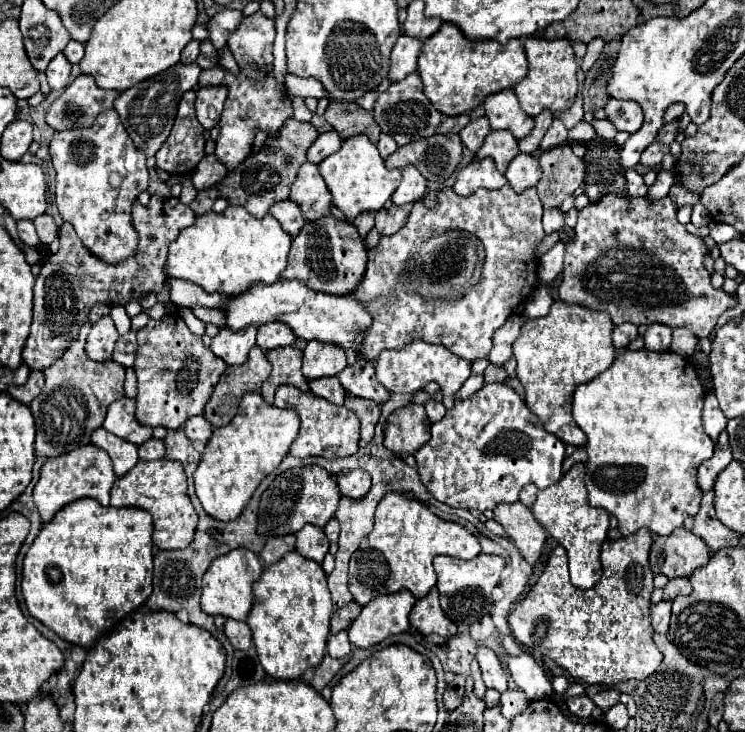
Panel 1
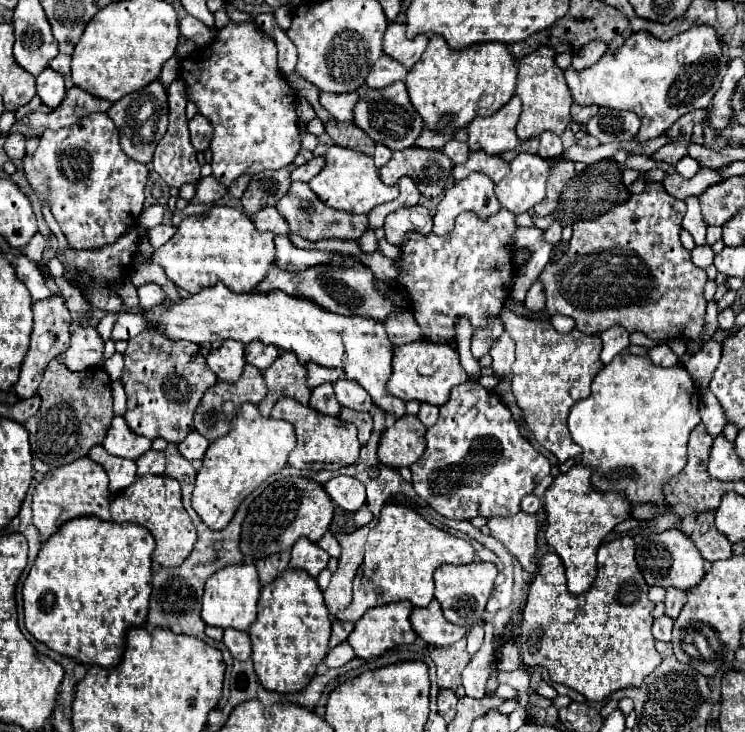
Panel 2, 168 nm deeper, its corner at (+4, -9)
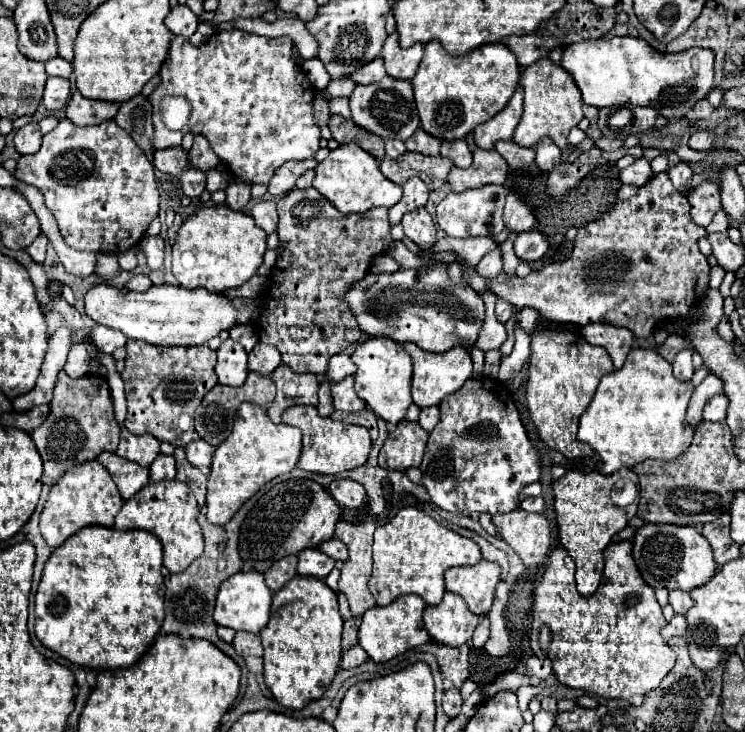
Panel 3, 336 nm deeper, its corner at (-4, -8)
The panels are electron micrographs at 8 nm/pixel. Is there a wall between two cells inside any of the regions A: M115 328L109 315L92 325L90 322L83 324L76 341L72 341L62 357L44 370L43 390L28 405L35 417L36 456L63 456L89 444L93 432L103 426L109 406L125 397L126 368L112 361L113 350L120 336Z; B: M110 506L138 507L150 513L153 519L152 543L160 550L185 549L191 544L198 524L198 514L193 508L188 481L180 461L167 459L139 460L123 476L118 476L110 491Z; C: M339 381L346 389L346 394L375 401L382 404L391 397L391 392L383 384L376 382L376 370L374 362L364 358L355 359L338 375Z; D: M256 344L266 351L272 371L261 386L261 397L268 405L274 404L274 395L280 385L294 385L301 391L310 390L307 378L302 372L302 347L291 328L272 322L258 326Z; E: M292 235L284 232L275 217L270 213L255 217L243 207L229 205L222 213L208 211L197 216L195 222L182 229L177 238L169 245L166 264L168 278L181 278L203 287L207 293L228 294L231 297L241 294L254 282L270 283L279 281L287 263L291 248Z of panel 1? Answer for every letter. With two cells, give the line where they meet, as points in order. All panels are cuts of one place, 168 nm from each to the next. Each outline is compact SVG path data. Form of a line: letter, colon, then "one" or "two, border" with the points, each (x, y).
A: two, border (91, 325), (86, 336), (86, 353), (93, 360), (111, 360)
B: one
C: one
D: two, border (297, 343), (276, 346), (266, 351)
E: one

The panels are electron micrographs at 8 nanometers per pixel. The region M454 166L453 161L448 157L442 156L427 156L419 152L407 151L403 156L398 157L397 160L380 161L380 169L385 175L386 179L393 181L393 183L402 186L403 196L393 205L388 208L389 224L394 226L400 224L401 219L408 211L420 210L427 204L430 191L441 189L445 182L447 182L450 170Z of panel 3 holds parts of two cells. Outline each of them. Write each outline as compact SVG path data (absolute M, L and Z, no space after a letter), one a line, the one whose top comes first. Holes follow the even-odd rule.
M407 151L397 160L380 161L380 169L386 179L403 186L411 177L417 176L425 182L430 191L441 189L447 182L454 166L448 157L427 156L419 152Z
M414 176L408 179L402 186L403 196L393 205L388 208L389 224L394 226L400 224L401 219L408 211L420 210L427 204L429 197L429 188L421 178Z

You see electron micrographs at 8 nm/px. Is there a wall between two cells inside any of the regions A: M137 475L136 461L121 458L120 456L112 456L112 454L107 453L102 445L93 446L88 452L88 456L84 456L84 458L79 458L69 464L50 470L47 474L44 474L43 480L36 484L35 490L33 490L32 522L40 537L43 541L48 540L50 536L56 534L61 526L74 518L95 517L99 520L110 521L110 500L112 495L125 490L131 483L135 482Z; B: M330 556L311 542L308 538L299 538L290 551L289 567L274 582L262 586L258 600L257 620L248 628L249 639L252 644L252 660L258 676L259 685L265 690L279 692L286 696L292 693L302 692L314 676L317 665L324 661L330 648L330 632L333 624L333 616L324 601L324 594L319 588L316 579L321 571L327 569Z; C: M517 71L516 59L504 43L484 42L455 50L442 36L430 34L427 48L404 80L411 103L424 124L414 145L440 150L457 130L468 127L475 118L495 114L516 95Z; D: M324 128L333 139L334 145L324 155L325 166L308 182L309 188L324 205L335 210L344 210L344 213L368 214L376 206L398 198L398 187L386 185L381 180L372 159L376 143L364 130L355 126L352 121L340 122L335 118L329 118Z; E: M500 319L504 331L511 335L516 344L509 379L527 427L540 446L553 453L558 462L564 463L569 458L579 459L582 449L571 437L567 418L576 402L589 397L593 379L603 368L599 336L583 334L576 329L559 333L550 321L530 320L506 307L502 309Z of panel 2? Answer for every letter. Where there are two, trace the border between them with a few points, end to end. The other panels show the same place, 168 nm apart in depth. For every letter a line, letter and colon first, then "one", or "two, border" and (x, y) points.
A: two, border (87, 457), (94, 460), (106, 474), (108, 489), (112, 494)
B: two, border (288, 567), (302, 569), (315, 579)
C: two, border (424, 127), (428, 127), (440, 134), (446, 133), (452, 136)
D: two, border (334, 145), (350, 147), (371, 156)
E: one

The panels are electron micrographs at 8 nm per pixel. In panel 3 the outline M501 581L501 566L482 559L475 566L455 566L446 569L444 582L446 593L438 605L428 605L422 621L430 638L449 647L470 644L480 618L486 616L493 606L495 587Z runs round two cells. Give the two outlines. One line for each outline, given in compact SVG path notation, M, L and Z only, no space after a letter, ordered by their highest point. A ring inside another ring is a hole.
M482 559L475 566L455 566L446 569L446 592L462 597L469 611L483 618L493 606L495 587L501 581L501 566Z
M446 592L438 605L428 605L422 621L430 638L449 647L470 644L480 618L469 611L462 597Z

